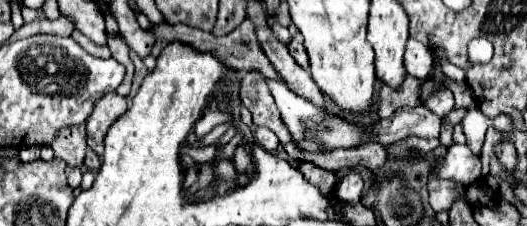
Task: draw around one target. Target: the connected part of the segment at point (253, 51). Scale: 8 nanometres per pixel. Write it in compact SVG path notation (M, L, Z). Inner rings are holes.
M243 20L243 24L239 24L239 28L235 28L233 32L229 32L227 36L213 36L211 32L203 32L199 28L189 28L185 24L175 24L175 26L169 26L169 24L153 24L151 30L149 30L153 36L155 36L155 44L153 44L153 50L151 50L151 56L159 56L159 52L173 40L179 40L179 42L185 42L185 44L191 44L193 48L197 50L203 50L203 52L213 52L221 62L225 62L229 68L235 68L235 70L259 70L263 76L271 78L271 80L279 80L283 82L283 78L275 72L275 68L271 68L271 62L267 62L267 56L263 54L261 50L261 44L257 42L257 36L253 32L253 24L249 24L249 20Z

